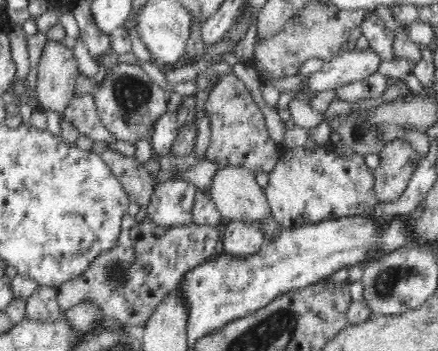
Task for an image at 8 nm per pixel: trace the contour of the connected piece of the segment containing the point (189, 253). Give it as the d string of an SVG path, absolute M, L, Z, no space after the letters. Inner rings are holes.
M147 216L142 222L137 222L129 230L121 230L120 233L121 238L117 238L116 246L107 253L101 253L84 274L56 287L61 312L91 297L99 304L105 315L113 318L113 322L118 322L119 325L129 329L137 326L145 327L146 322L153 317L155 310L166 300L168 294L179 286L179 280L186 272L213 256L215 246L219 242L220 229L217 226L193 222L181 226L159 226Z

